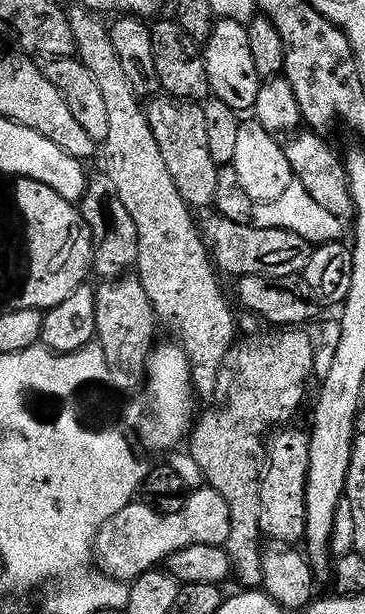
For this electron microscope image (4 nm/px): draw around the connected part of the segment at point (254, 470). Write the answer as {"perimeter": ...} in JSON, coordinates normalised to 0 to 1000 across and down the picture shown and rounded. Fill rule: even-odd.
{"perimeter":[[[814,533],[748,539],[740,549],[682,549],[666,555],[633,575],[633,601],[638,594],[649,629],[616,668],[562,673],[553,679],[548,674],[512,713],[512,726],[542,767],[562,775],[559,788],[611,806],[633,832],[633,871],[622,871],[611,893],[633,910],[636,938],[652,940],[674,961],[704,963],[721,943],[710,800],[715,774],[726,769],[737,699],[756,700],[800,687],[792,684],[836,647],[836,625],[863,596],[863,555]]]}

